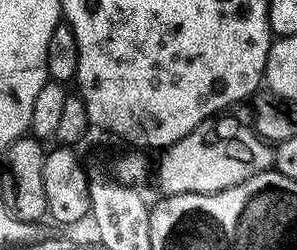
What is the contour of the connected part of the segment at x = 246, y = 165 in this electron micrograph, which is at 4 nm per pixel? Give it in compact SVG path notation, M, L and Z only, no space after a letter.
M223 114L212 119L204 128L194 128L185 138L181 138L162 153L163 158L159 162L160 193L168 196L186 196L189 192L197 194L220 192L236 188L241 182L275 168L276 149L256 132L250 123L242 124L237 117L227 115L231 114Z

